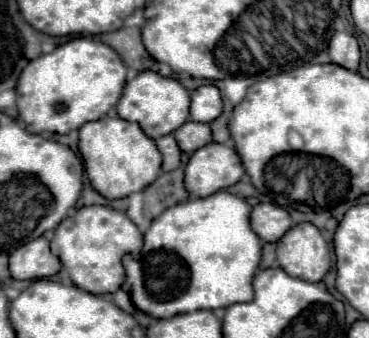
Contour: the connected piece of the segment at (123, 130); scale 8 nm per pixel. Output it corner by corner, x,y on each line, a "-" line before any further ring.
103,117
85,123
79,129
79,151
85,161
85,173
91,185
107,199
121,199
135,191
143,191
161,173
161,153
139,125
121,117

